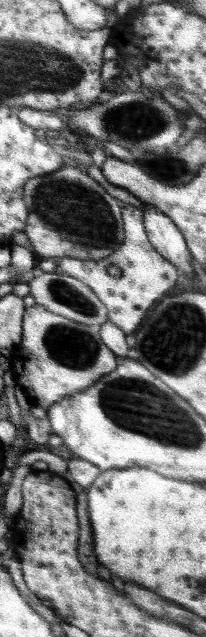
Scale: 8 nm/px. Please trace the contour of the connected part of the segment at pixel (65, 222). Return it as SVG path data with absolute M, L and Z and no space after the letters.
M70 166L62 170L45 175L28 182L25 190L25 200L28 209L31 210L31 220L25 230L34 252L40 259L72 257L80 260L97 261L105 259L108 255L116 252L120 243L124 242L123 216L120 216L120 204L116 198L112 198L94 178L78 170L78 167Z

